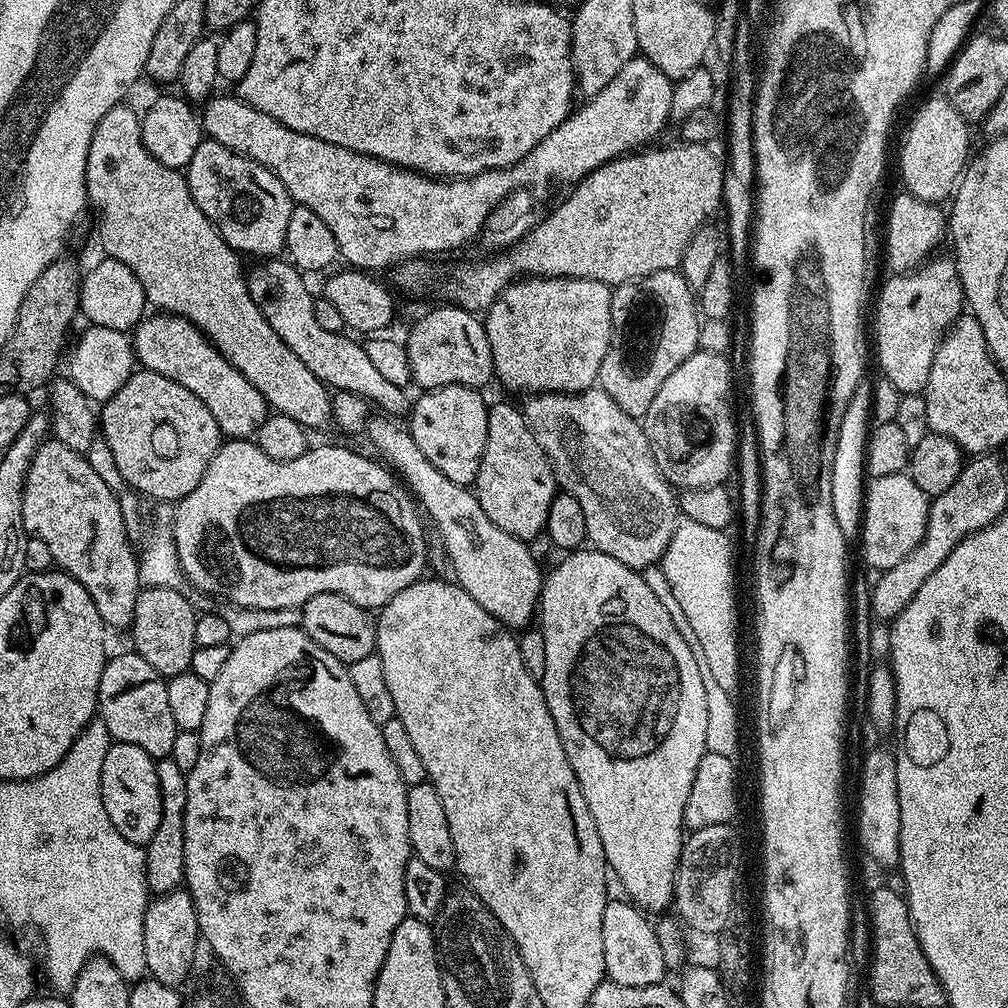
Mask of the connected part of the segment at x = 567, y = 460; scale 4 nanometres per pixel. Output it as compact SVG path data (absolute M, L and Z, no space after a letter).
M599 386L590 387L585 392L542 392L529 395L525 400L528 401L522 404L524 417L534 438L538 438L538 446L544 448L544 453L552 461L552 473L556 475L557 485L574 498L578 498L578 506L582 506L582 515L586 518L587 543L595 551L610 554L610 558L618 558L618 562L622 562L627 568L643 570L659 565L666 554L666 546L670 546L670 538L674 538L674 530L681 514L677 493L658 470L658 462L654 462L654 450L650 450L643 423L637 417L626 414L626 410L622 410L622 406L618 406L618 402L614 402L614 398L610 398L610 394L606 394Z

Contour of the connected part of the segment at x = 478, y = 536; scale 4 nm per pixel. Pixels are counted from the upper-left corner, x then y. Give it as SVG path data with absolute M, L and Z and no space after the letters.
M369 419L366 437L381 452L379 455L383 463L406 485L430 524L432 519L444 543L444 552L452 563L451 575L455 583L466 590L466 594L470 594L470 598L474 598L482 610L486 610L495 620L501 620L505 628L527 629L531 625L528 623L531 620L533 623L537 615L540 587L544 585L540 566L528 549L531 547L516 536L506 534L502 526L494 526L494 522L486 518L486 510L482 510L475 491L458 482L450 482L450 478L446 478L438 466L425 458L411 432L401 425L400 429L395 419L384 419L388 420Z

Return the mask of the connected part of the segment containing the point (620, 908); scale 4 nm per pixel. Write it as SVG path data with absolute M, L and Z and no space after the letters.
M624 898L619 899L609 899L602 914L602 954L606 954L605 977L618 986L654 986L665 983L666 969L655 923L635 904Z

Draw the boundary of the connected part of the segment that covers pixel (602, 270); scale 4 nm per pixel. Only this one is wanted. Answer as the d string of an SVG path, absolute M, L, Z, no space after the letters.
M684 144L680 148L656 148L651 150L640 150L635 154L621 156L619 160L612 160L608 164L602 165L598 170L594 170L589 176L584 177L579 184L571 189L572 192L548 217L541 219L515 244L511 245L507 250L497 251L496 256L492 256L489 260L484 260L479 264L478 261L472 260L469 264L456 264L448 272L448 277L440 284L440 292L445 296L445 301L451 302L453 305L465 308L467 312L483 313L487 308L495 302L497 296L513 283L517 278L528 277L535 278L537 276L569 276L570 278L586 278L587 280L597 280L609 286L617 284L626 284L629 280L641 280L643 276L649 276L655 272L662 270L670 270L671 268L679 269L682 262L682 254L686 250L686 246L690 246L690 242L694 238L694 234L699 228L703 228L709 223L712 215L719 213L722 208L722 178L724 177L724 164L711 152L711 147L702 144Z

